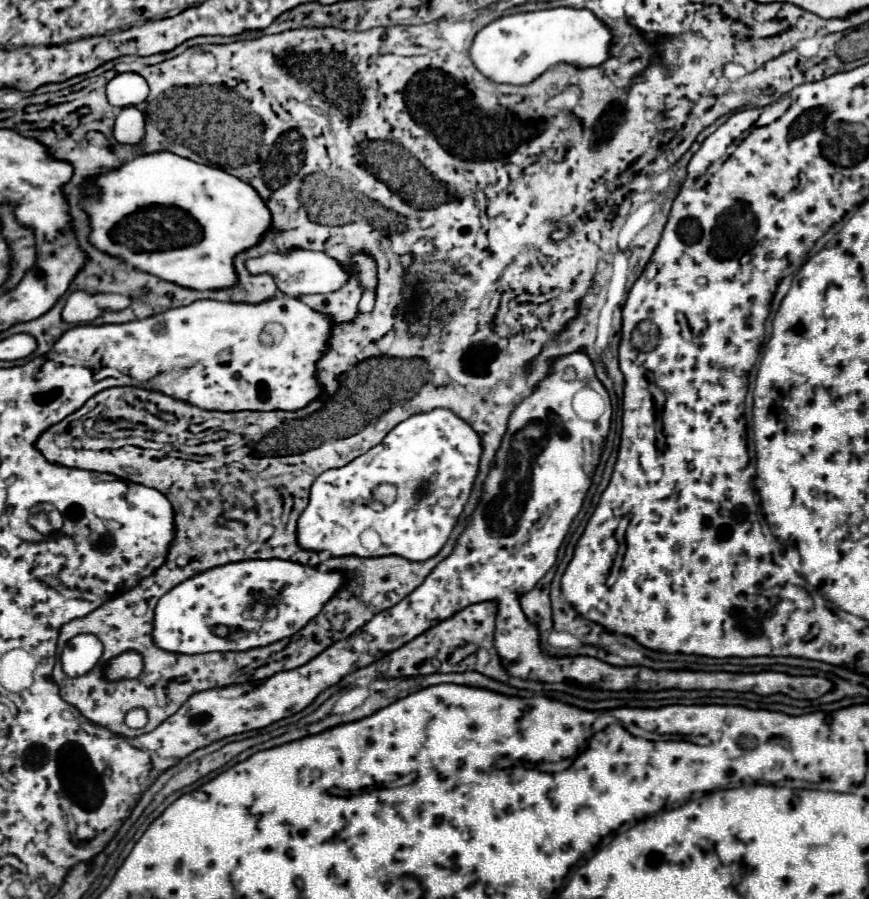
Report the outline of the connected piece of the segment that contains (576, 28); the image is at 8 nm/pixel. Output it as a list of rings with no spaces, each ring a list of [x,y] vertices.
[[[553,8],[513,14],[491,22],[475,36],[475,42],[471,46],[471,60],[493,82],[523,86],[533,82],[559,62],[571,64],[581,70],[601,66],[611,58],[611,46],[611,28],[601,22],[591,10]]]

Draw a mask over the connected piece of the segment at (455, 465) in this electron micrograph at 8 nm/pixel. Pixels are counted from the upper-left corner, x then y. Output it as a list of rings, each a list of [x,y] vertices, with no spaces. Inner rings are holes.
[[[435,408],[431,412],[415,414],[405,422],[397,424],[385,440],[371,448],[367,454],[355,458],[343,468],[323,472],[311,486],[311,498],[305,512],[297,522],[297,538],[299,546],[305,550],[327,550],[331,556],[401,556],[407,560],[429,560],[433,558],[447,542],[457,518],[461,516],[469,494],[473,490],[473,482],[477,478],[477,468],[481,460],[481,436],[471,428],[469,422],[461,420],[455,412],[445,408]],[[379,482],[389,482],[397,486],[397,500],[393,506],[383,506],[375,502],[371,490]],[[363,530],[375,530],[381,538],[381,546],[377,550],[365,550],[361,544]]]

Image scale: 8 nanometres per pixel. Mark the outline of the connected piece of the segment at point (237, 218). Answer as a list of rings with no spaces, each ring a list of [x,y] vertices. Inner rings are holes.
[[[173,152],[141,154],[121,168],[97,176],[97,184],[101,188],[101,196],[93,196],[91,200],[85,198],[83,202],[93,226],[89,236],[91,244],[111,256],[123,258],[137,270],[151,272],[163,280],[181,284],[183,288],[209,290],[237,284],[239,276],[233,266],[235,256],[257,244],[257,240],[265,236],[269,220],[273,220],[273,216],[269,216],[269,208],[265,208],[265,202],[257,192],[253,192],[253,188],[249,188],[249,184],[221,168],[197,164]]]

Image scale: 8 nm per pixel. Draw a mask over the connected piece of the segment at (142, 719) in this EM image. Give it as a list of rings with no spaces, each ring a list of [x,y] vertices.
[[[143,708],[131,710],[131,712],[127,714],[127,718],[125,718],[125,724],[127,724],[129,728],[143,728],[143,726],[147,724],[147,712],[145,712]]]

